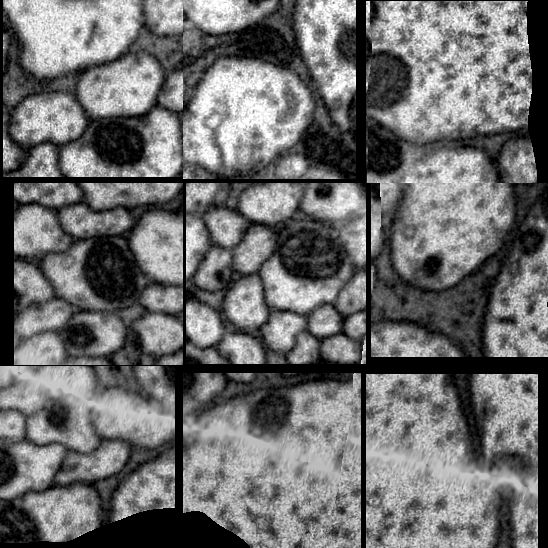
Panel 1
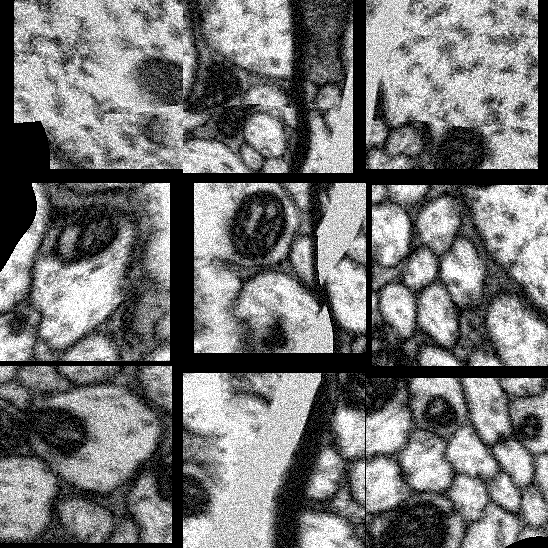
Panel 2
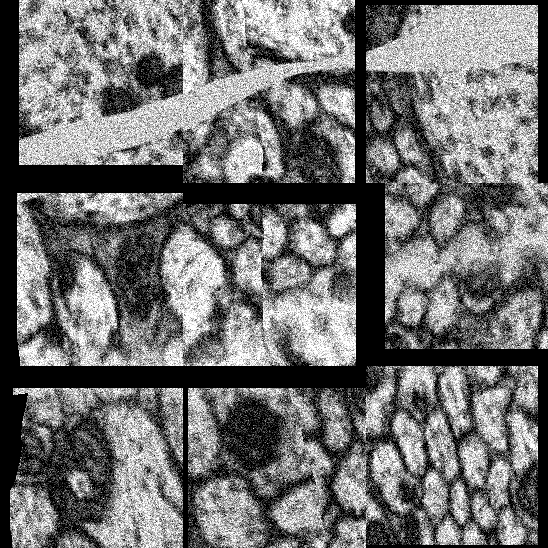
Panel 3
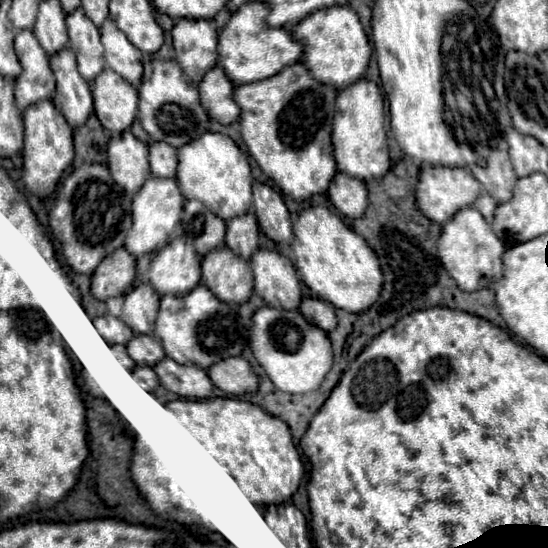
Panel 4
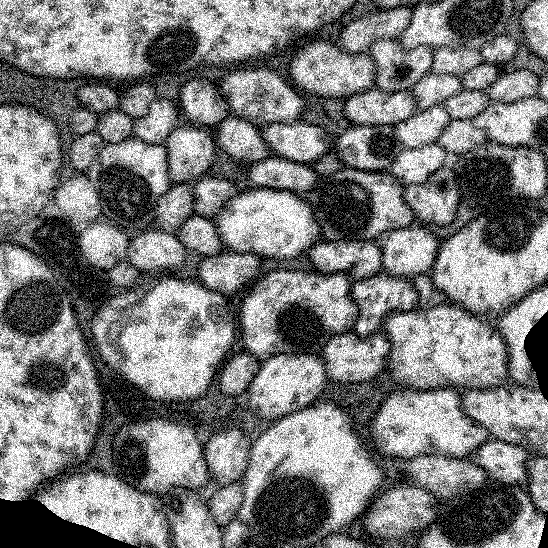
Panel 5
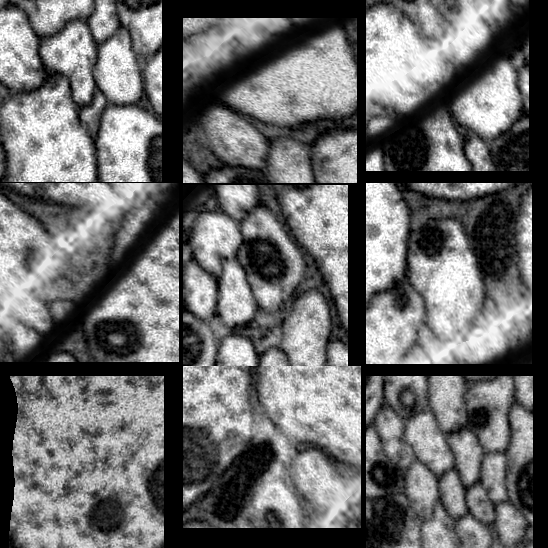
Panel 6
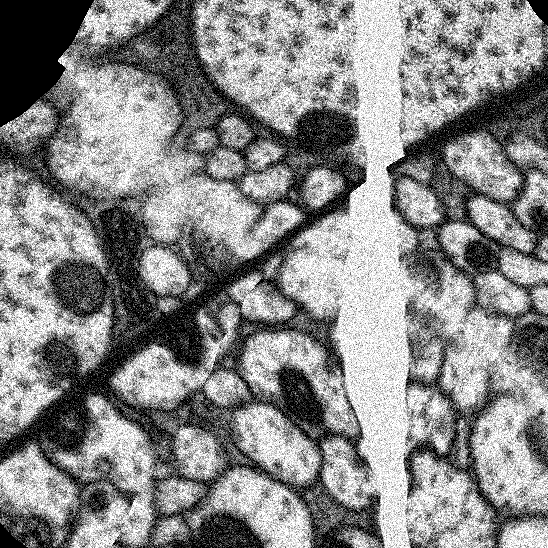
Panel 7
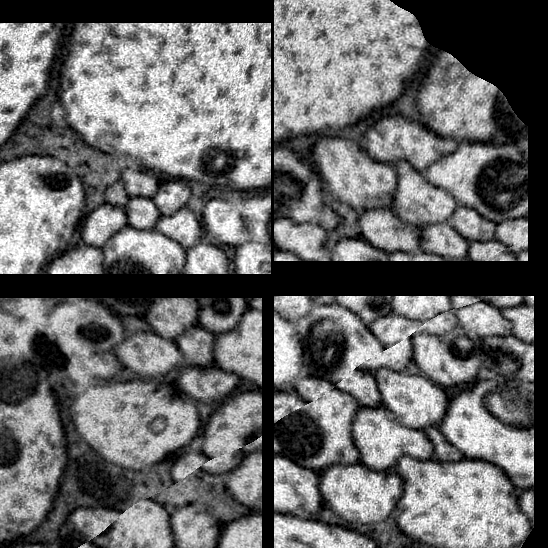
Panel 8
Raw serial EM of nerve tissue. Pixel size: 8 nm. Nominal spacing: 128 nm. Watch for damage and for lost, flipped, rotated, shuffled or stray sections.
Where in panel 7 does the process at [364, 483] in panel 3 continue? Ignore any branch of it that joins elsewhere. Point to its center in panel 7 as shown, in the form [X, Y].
[466, 379]

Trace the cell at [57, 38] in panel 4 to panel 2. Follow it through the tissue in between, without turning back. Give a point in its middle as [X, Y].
[516, 461]

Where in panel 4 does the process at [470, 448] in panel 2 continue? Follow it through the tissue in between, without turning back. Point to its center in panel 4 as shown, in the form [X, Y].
[84, 39]

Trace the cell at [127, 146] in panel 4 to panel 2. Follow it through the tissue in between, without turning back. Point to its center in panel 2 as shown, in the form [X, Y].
[437, 313]

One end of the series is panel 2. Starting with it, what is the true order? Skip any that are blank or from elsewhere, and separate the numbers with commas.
2, 7, 5, 1, 6, 8, 3, 4

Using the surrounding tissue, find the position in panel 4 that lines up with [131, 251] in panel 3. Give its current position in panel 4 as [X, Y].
[420, 291]

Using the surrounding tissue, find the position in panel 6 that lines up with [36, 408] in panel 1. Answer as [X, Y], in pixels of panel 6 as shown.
[472, 437]

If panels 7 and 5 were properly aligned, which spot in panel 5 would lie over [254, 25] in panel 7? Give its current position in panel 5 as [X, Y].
[38, 9]

